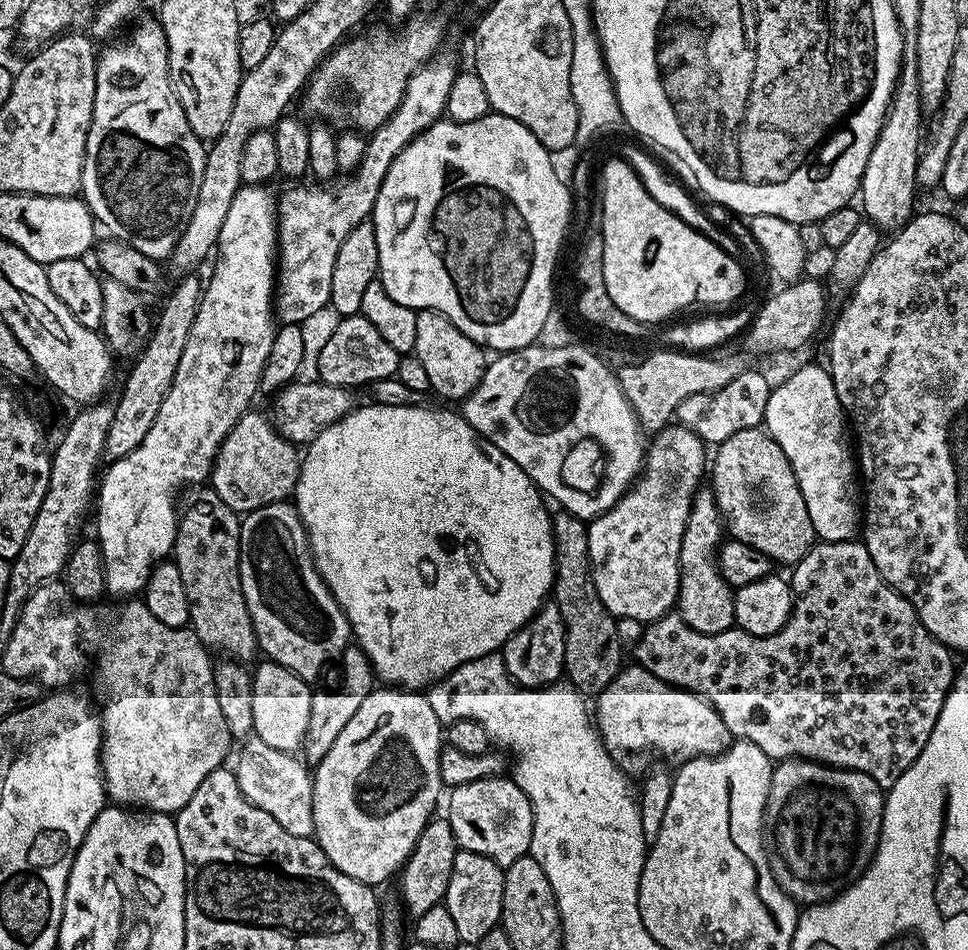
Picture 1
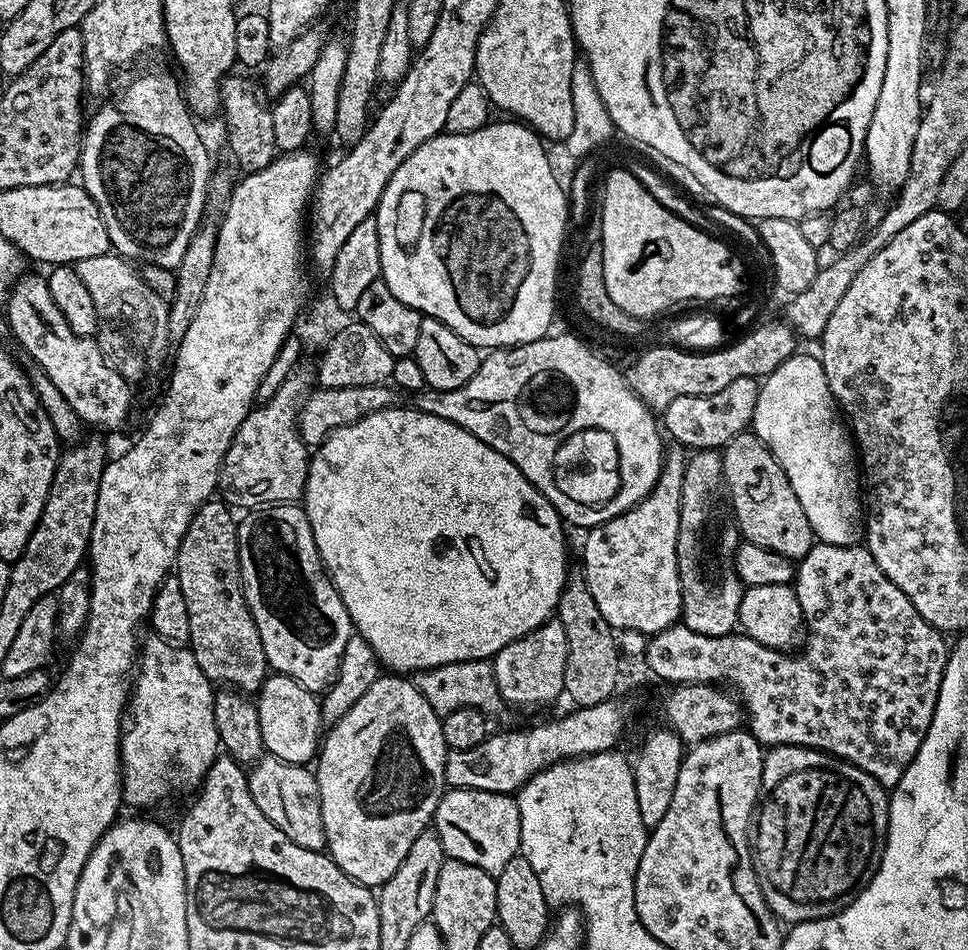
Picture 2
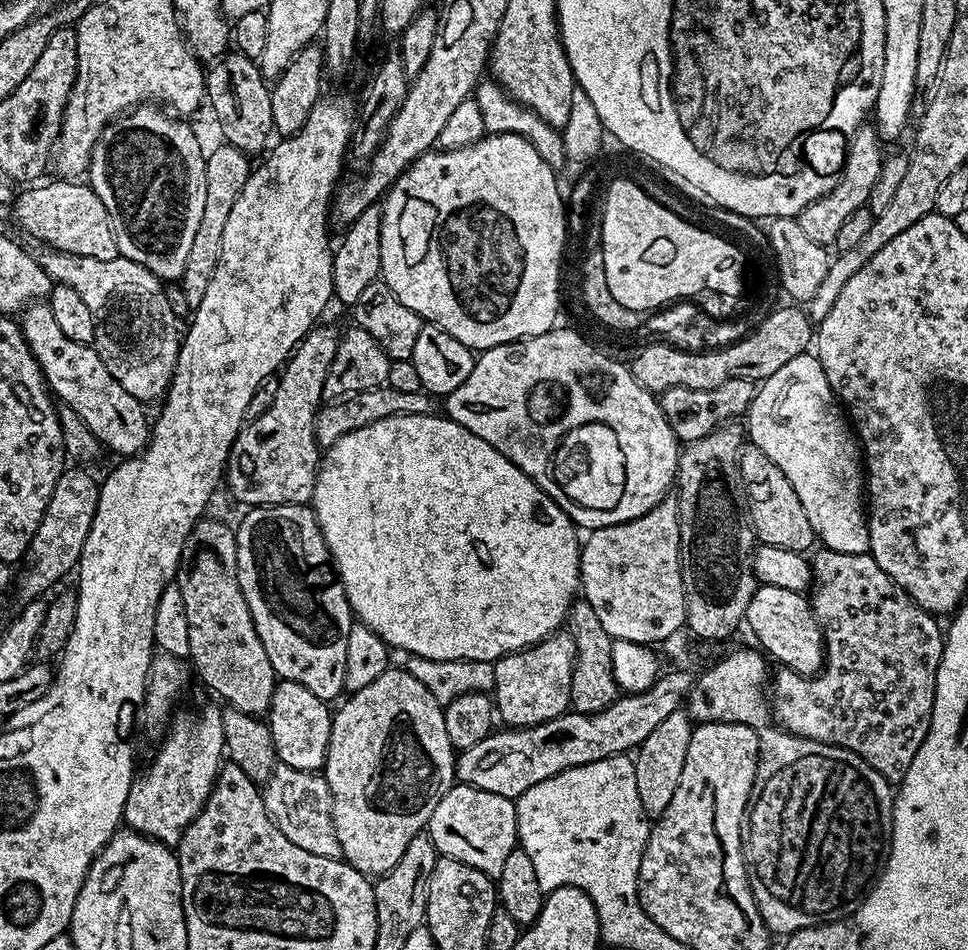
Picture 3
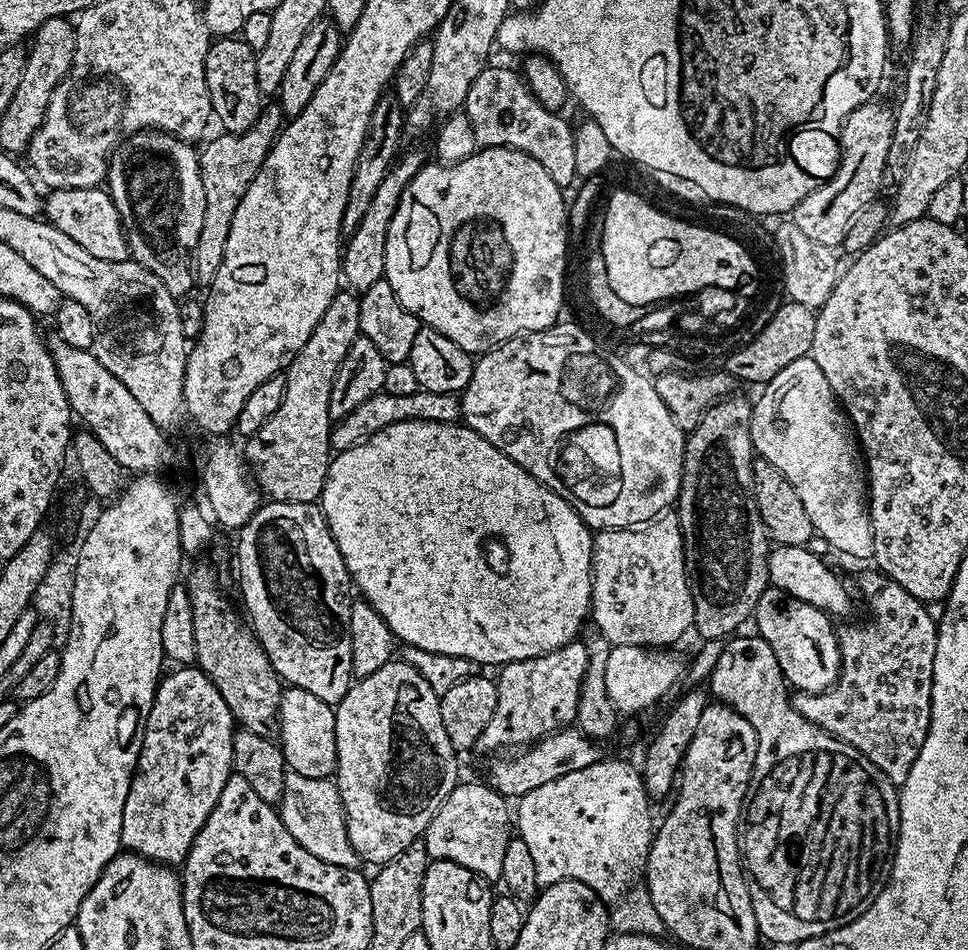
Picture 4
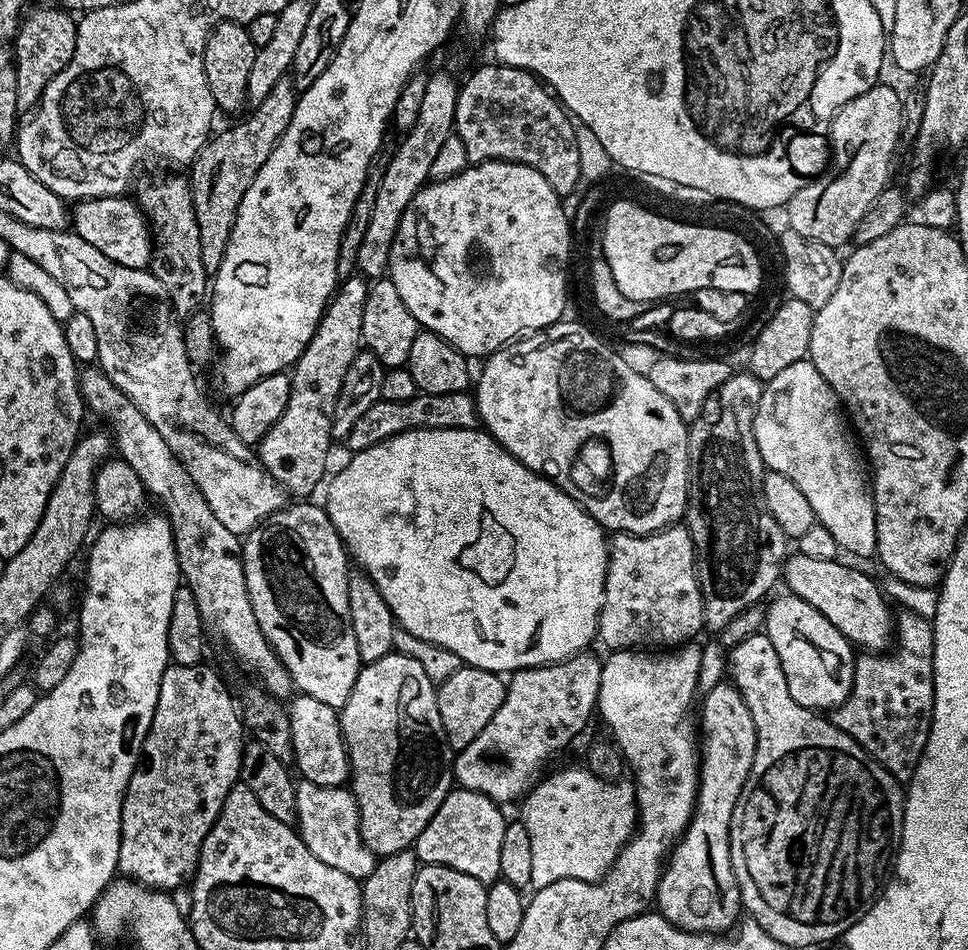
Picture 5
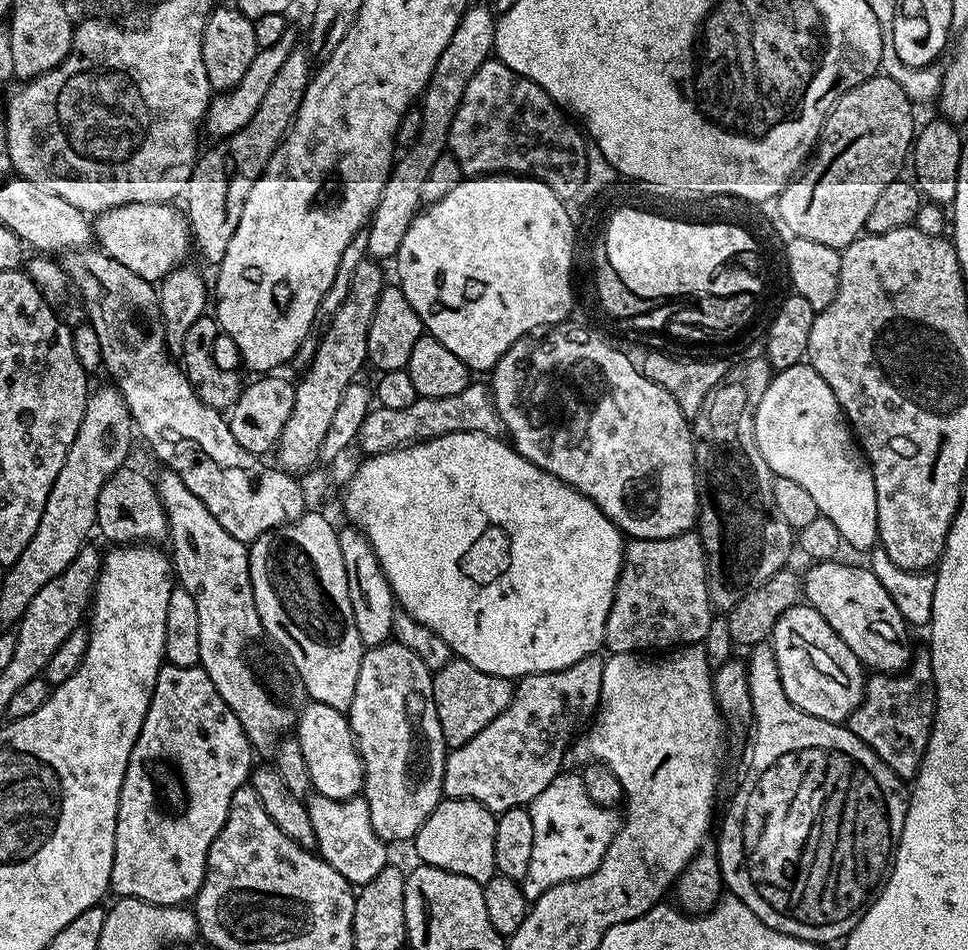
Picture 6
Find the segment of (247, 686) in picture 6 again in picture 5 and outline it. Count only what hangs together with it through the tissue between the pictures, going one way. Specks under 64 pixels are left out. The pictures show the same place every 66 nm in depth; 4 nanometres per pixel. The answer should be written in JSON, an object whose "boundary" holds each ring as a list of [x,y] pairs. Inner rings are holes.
{"boundary":[[[88,366],[79,373],[80,393],[84,399],[85,409],[96,416],[101,416],[108,425],[115,451],[119,459],[125,460],[138,474],[144,484],[145,493],[161,504],[163,515],[168,517],[174,546],[178,554],[178,566],[183,583],[194,594],[198,610],[202,614],[207,635],[217,636],[228,647],[228,652],[249,672],[257,676],[259,687],[269,696],[275,696],[280,702],[287,701],[293,695],[294,685],[290,674],[254,618],[250,606],[250,594],[246,590],[244,573],[244,554],[241,537],[236,536],[210,510],[210,502],[202,498],[202,490],[190,478],[186,466],[166,446],[166,440],[158,430],[154,430],[140,410],[130,402],[118,386],[114,386],[112,377],[101,372],[99,367]]]}

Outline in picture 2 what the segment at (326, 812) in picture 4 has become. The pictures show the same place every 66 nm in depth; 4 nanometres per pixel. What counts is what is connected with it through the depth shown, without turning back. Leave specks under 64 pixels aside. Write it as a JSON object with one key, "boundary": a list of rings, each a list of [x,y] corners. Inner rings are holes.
{"boundary":[[[265,754],[251,765],[248,785],[254,802],[258,802],[258,810],[262,810],[262,814],[266,814],[266,818],[270,818],[270,822],[274,822],[274,826],[278,826],[278,830],[286,834],[286,838],[315,852],[321,851],[327,845],[315,771],[309,770],[305,765],[287,764],[276,756]]]}

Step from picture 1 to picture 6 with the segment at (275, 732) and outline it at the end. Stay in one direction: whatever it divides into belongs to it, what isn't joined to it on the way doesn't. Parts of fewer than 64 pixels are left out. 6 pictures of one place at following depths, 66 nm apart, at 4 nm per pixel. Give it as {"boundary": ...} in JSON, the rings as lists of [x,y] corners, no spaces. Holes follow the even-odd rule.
{"boundary":[[[315,702],[305,703],[294,729],[298,746],[306,757],[312,787],[317,793],[335,800],[350,800],[364,791],[364,763],[356,748],[356,736],[345,713]]]}

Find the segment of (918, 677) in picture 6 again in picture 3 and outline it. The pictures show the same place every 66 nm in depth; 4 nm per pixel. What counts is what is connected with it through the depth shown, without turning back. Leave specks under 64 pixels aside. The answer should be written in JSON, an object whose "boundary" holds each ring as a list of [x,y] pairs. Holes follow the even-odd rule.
{"boundary":[[[821,547],[819,551],[820,553],[816,557],[813,555],[810,560],[812,584],[814,585],[810,592],[810,603],[812,612],[820,623],[820,632],[824,635],[824,667],[815,674],[795,672],[789,668],[781,667],[780,673],[777,676],[775,673],[770,680],[771,715],[777,725],[783,726],[794,736],[801,736],[823,744],[833,744],[858,754],[858,758],[862,758],[874,770],[878,770],[878,774],[882,774],[882,778],[886,778],[889,784],[899,785],[900,781],[906,778],[906,770],[910,770],[910,762],[914,762],[914,754],[918,754],[918,746],[922,746],[932,721],[932,707],[936,697],[936,675],[944,649],[945,633],[942,631],[942,624],[940,628],[939,622],[936,621],[939,619],[933,613],[927,612],[925,608],[915,604],[906,594],[906,590],[902,590],[902,586],[894,583],[886,574],[886,570],[882,570],[882,566],[878,566],[876,559],[868,552],[842,554],[838,550],[830,550],[825,547]]]}

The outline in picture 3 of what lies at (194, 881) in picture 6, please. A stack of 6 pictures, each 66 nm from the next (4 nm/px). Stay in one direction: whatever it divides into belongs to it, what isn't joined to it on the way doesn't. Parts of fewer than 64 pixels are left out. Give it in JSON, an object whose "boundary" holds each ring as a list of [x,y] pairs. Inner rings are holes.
{"boundary":[[[208,704],[197,712],[178,712],[164,734],[164,741],[156,757],[149,762],[148,769],[133,779],[130,794],[126,798],[123,823],[131,831],[141,832],[151,840],[176,846],[180,843],[184,828],[190,826],[190,822],[208,801],[225,759],[222,711]]]}

